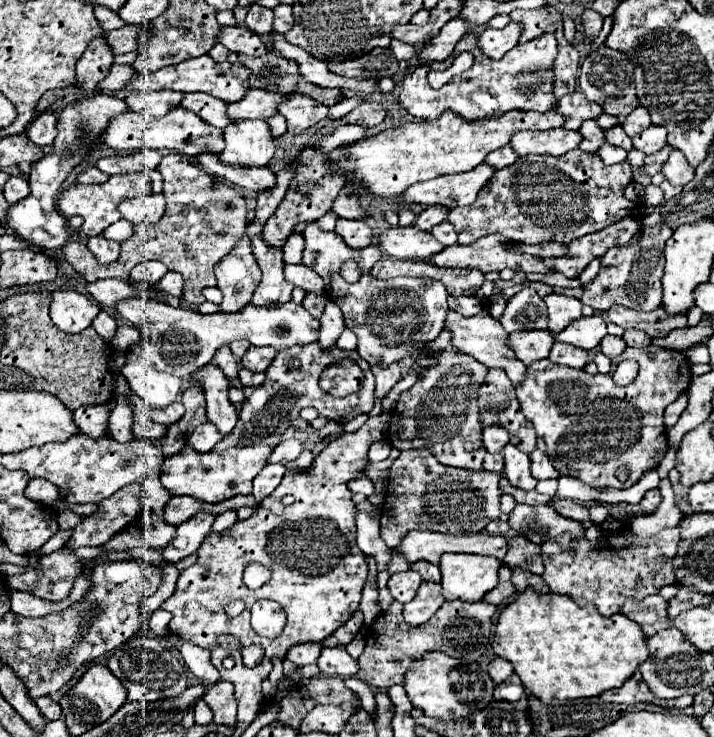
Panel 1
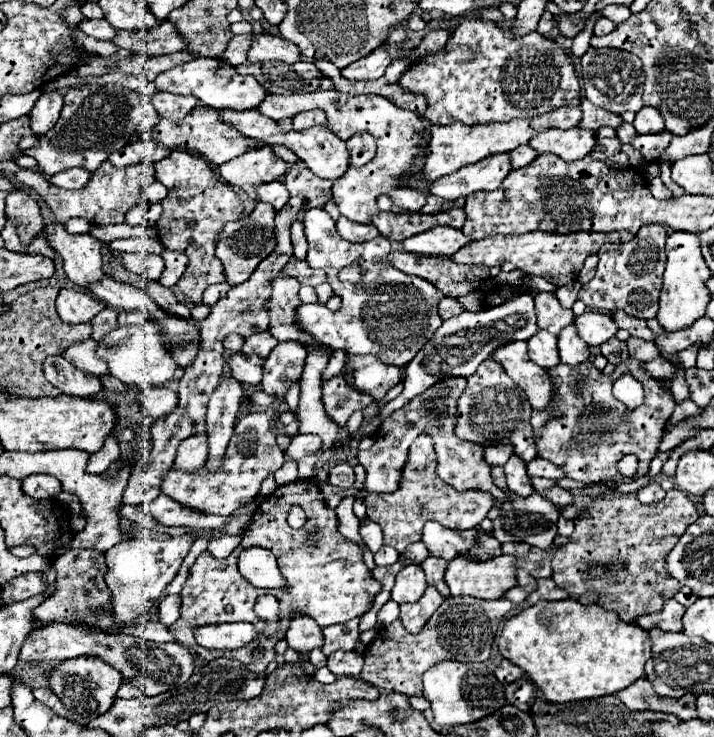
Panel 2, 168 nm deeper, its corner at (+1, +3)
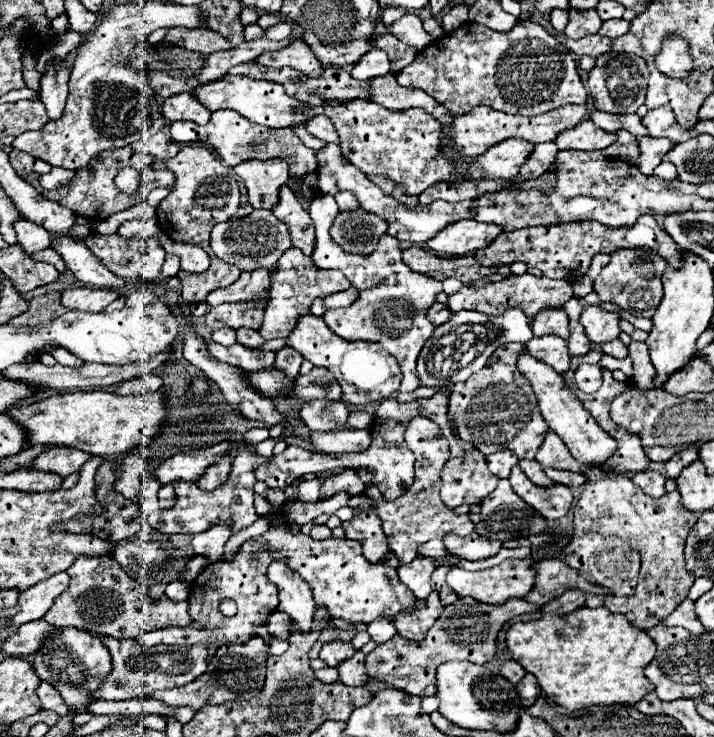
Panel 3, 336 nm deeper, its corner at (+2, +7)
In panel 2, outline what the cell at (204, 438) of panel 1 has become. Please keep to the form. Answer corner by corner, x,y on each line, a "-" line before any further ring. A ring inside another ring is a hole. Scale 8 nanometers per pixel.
201,433
197,437
185,439
179,445
173,467
193,473
193,471
197,471
205,463
205,457
207,457
207,435

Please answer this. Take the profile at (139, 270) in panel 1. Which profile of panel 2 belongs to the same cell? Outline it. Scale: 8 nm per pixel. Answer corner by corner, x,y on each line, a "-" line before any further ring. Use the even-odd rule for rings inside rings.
123,253
121,261
127,271
151,281
157,281
165,267
161,255
151,255
151,253

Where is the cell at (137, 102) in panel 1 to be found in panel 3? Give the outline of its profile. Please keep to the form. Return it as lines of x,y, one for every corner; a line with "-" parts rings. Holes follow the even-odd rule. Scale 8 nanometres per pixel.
180,93
180,95
164,99
162,113
168,121
188,119
188,121
194,121
198,125
206,125
210,119
210,111
204,105
200,105
192,93

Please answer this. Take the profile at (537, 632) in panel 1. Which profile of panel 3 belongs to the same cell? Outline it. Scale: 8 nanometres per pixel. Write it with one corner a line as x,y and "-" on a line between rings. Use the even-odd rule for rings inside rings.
580,607
566,615
550,613
542,615
540,619
514,623
506,631
506,645
512,653
512,659
538,679
546,697
568,711
578,711
590,705
634,705
648,691
652,691
652,683
646,679
644,667
648,665
648,661
652,661
656,653
654,641
646,631
632,627
624,615
610,613
604,607

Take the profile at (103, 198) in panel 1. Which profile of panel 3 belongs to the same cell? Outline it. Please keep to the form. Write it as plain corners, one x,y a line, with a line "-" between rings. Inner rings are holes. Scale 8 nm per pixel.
122,147
122,149
110,149
110,151
102,151
98,157
94,157
84,169
78,169
76,171
76,177
74,181
70,181
66,187
60,187
58,191
42,191
44,199
52,199
52,201
58,201
60,205
72,209
74,213
78,215
84,215
88,219
108,219
110,215
118,213
118,211
124,211
132,205
138,205
146,199
146,195
150,193
150,187
160,187
160,185
166,185
166,187
172,187
174,183
174,175
172,173
164,173
164,171
152,171
150,163
154,159
150,155
136,155
130,147
-
124,167
134,167
138,169
138,173
142,173
142,187
136,195
126,195
122,193
116,185
114,185
114,177
120,169

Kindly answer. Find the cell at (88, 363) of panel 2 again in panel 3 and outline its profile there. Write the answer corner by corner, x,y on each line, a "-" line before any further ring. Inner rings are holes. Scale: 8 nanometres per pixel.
54,349
54,351
52,351
52,357
54,357
60,365
66,365
66,367
84,365
84,363
80,361
80,357
76,357
74,353
68,353
68,349

